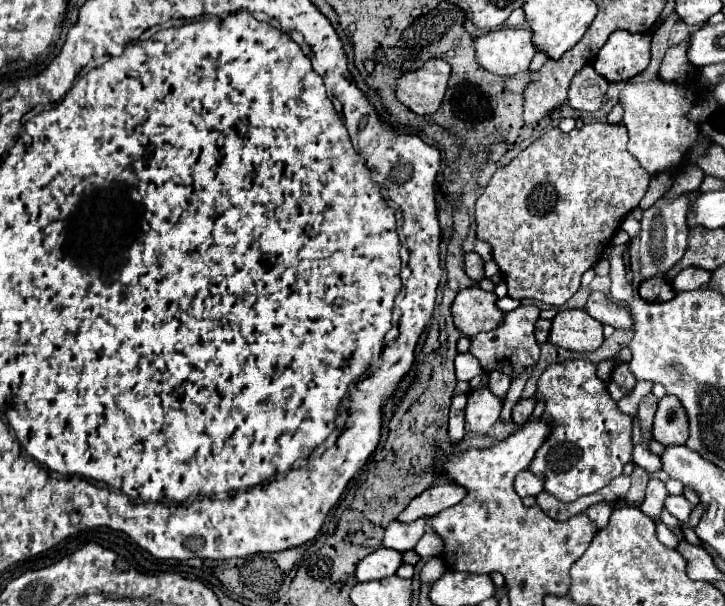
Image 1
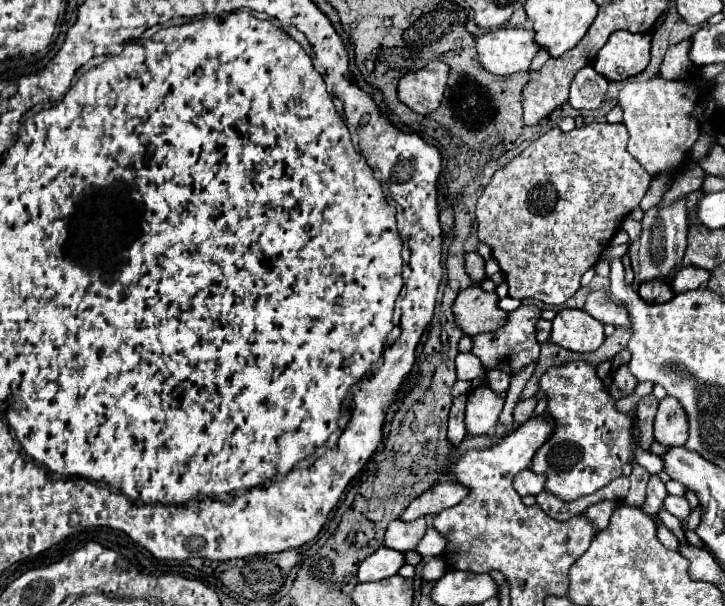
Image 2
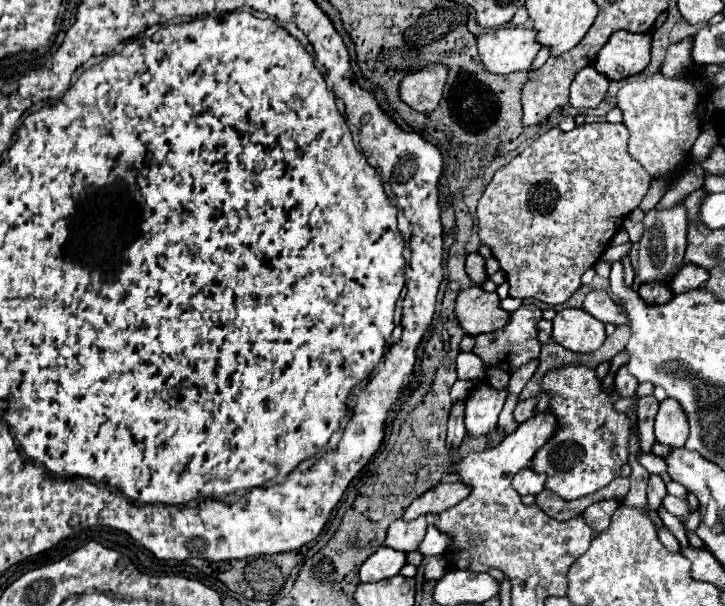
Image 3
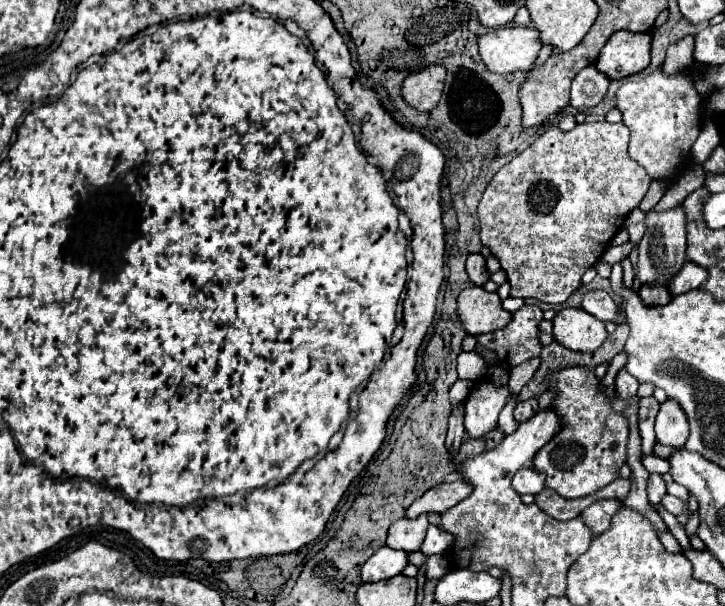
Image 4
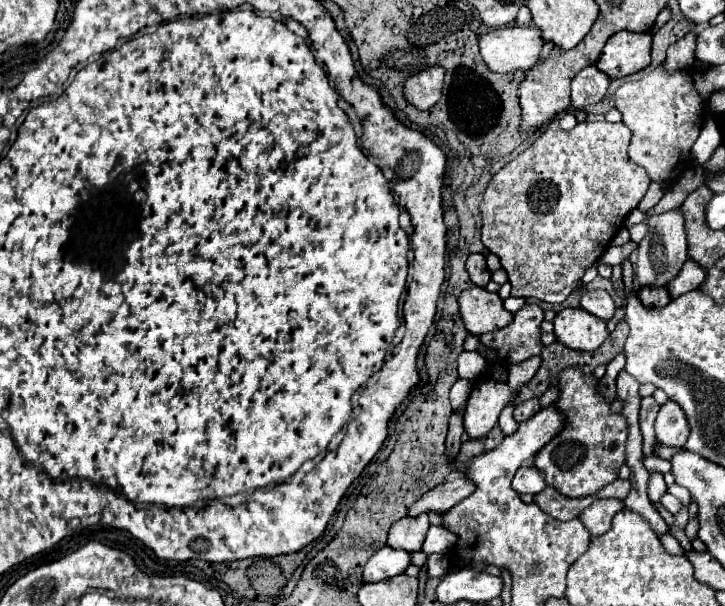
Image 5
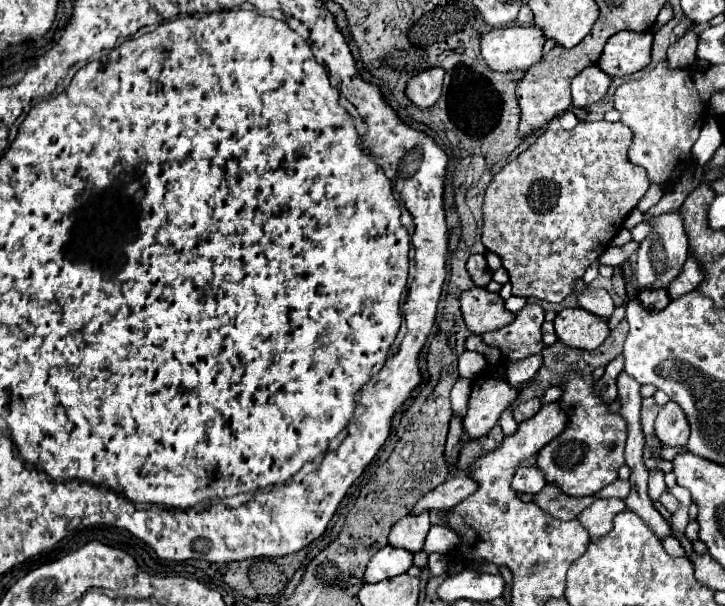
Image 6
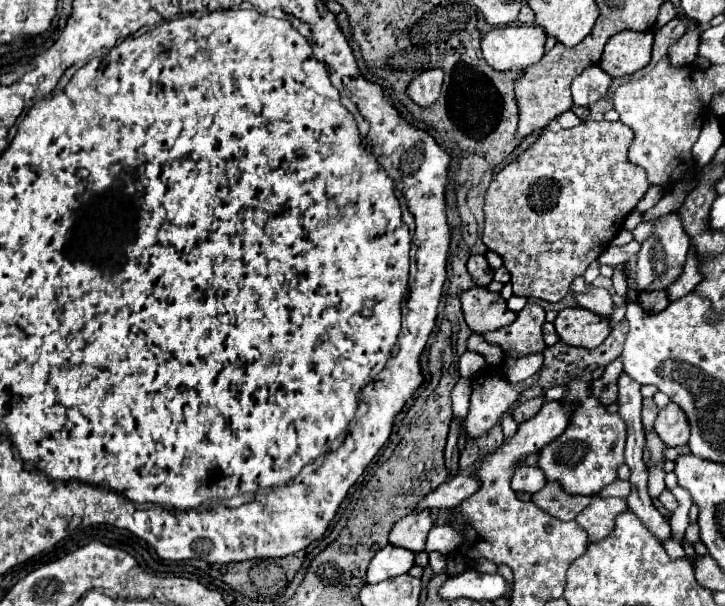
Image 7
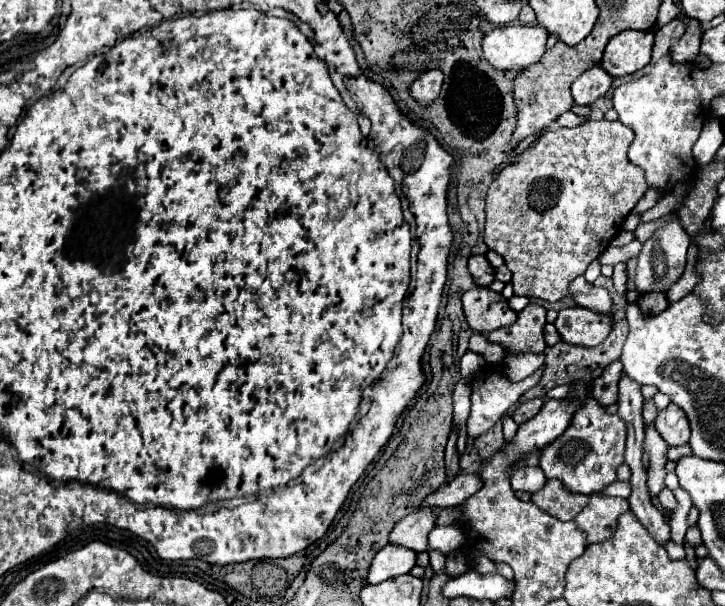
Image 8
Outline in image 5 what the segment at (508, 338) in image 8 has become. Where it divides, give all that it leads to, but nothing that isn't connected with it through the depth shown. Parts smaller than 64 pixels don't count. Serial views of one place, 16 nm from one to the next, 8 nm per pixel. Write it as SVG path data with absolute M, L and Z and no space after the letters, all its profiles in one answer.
M526 304L514 314L514 322L500 330L482 334L480 340L488 348L496 348L500 352L500 358L508 362L522 362L542 352L544 348L540 340L542 322L544 310L538 304Z

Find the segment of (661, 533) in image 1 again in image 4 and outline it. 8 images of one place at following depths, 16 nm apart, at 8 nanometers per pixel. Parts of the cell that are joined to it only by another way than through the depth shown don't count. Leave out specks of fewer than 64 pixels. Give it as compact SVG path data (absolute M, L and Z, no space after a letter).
M664 532L664 534L660 534L660 542L662 542L662 546L666 548L666 550L670 550L670 552L678 552L678 554L682 554L682 546L678 544L678 540L670 534L670 532Z

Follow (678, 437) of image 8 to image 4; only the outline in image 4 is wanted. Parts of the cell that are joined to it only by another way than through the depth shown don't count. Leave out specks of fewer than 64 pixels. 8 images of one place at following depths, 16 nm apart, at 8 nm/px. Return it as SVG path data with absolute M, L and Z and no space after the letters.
M666 400L656 416L656 440L666 446L682 448L688 440L688 420L678 402Z

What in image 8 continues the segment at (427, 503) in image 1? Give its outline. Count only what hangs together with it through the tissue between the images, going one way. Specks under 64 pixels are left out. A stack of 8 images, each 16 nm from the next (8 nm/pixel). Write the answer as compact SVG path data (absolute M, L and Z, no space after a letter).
M462 472L452 482L442 484L442 488L438 488L434 494L430 494L422 502L422 506L452 508L452 506L462 504L464 500L468 500L468 496L472 496L472 492L476 492L476 488L480 488L480 476Z

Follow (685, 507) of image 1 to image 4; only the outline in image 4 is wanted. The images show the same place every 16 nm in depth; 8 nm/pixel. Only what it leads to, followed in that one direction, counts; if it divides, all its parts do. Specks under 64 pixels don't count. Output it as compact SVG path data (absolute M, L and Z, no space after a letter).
M666 494L666 496L664 496L662 506L664 506L668 512L672 512L672 514L680 514L680 512L684 510L684 502L678 500L678 498L674 498L672 494Z

